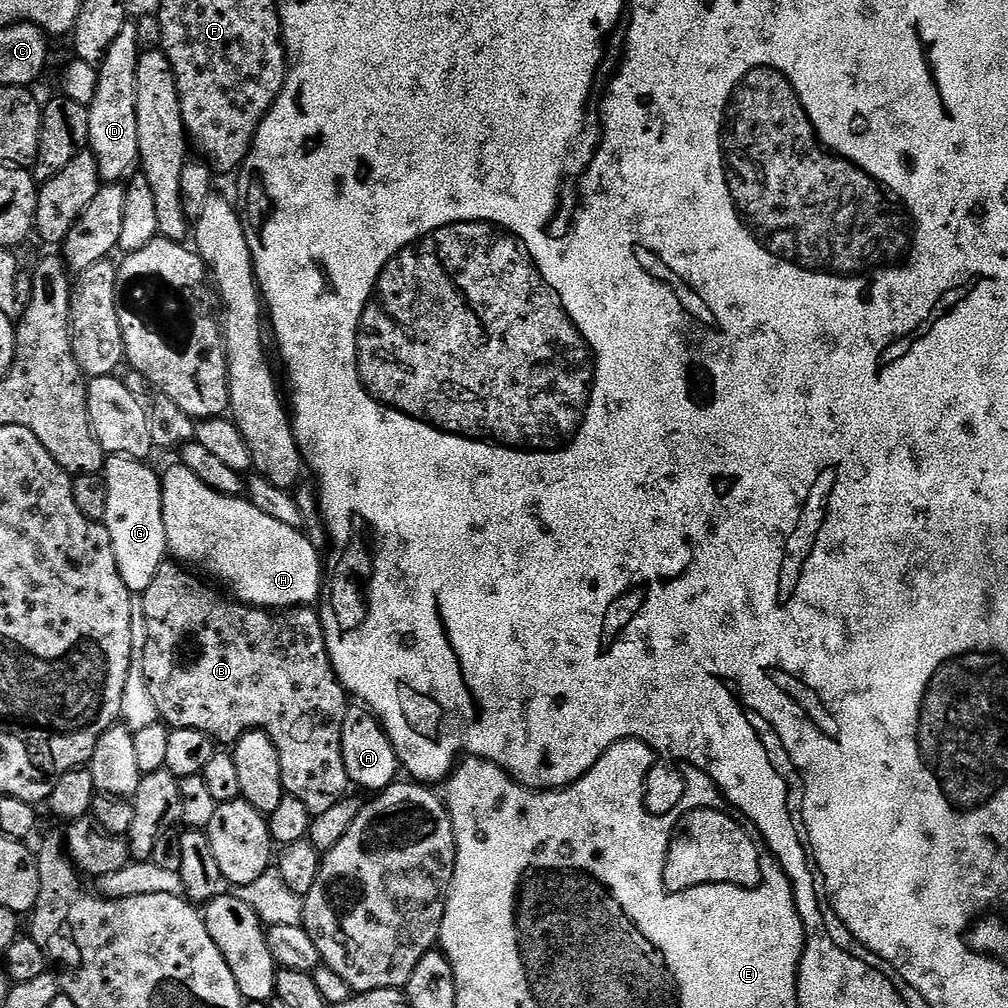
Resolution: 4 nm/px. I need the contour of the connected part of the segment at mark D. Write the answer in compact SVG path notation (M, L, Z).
M135 23L122 26L122 34L114 38L110 50L106 50L106 58L98 65L98 94L94 94L94 102L87 105L89 112L89 138L87 147L94 154L98 174L104 184L119 184L137 167L138 154L138 114L136 113L136 83L138 82L138 62L141 46L136 37Z

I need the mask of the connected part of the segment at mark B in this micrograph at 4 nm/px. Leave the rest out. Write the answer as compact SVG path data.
M165 562L162 566L158 566L158 574L154 574L154 582L150 582L148 589L142 593L146 630L148 631L146 646L142 653L144 677L146 678L146 686L150 690L150 698L156 707L157 717L172 728L202 730L202 734L212 737L213 740L224 746L235 745L236 739L247 732L264 732L272 739L280 755L282 786L285 793L298 798L298 802L302 802L302 806L306 806L306 810L311 812L313 816L326 814L326 810L330 810L330 806L345 799L350 791L346 766L342 762L342 722L350 707L350 697L341 686L340 680L332 668L332 660L328 657L328 647L319 611L312 606L301 606L287 610L254 608L241 604L239 600L229 598L227 595L224 595L225 597L219 596L214 589L207 588L199 580L199 578L201 579L199 575L196 577L191 574L196 575L179 563Z

